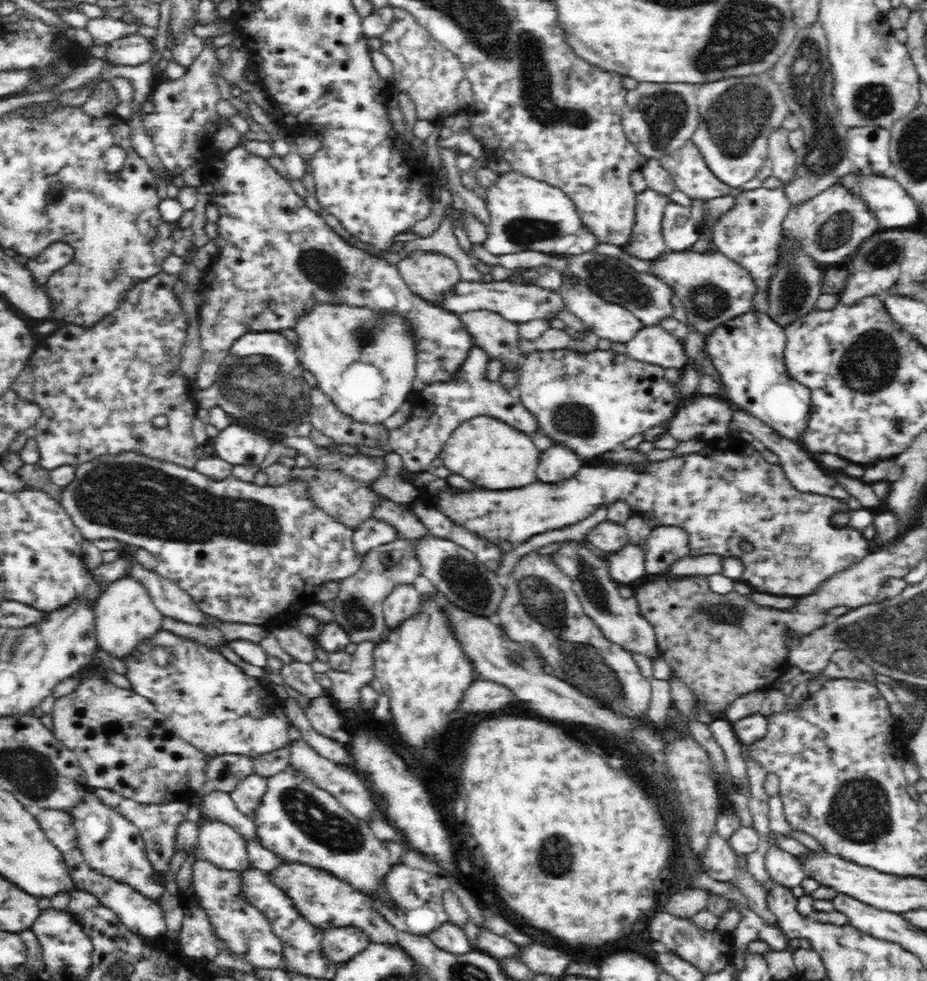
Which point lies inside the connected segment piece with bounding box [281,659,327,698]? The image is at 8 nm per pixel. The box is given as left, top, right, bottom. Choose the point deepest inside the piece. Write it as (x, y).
(299, 675)

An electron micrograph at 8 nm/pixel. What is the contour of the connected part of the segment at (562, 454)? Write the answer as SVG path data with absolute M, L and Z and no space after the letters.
M555 444L541 452L534 472L538 481L558 483L572 478L582 466L580 456L576 456L572 449Z

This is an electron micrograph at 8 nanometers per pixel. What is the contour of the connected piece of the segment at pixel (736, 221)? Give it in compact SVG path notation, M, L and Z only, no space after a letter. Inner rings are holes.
M784 185L779 188L760 187L754 190L742 190L735 197L736 208L726 214L717 225L712 226L713 240L718 251L749 268L757 278L762 293L767 293L769 280L773 275L770 264L776 258L776 244L780 238L780 224L786 210L790 208L791 200Z

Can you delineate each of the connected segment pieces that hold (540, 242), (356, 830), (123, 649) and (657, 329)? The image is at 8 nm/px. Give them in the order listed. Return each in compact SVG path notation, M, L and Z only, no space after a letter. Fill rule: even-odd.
M512 170L510 172L500 174L496 182L490 188L487 188L487 200L485 202L487 204L487 209L489 210L489 217L491 218L491 221L489 222L489 225L487 225L489 235L483 242L483 246L490 253L495 254L496 256L500 256L501 254L510 254L514 249L542 251L547 255L563 257L566 254L580 254L580 252L586 252L586 250L594 250L594 248L596 248L598 244L602 243L599 239L599 236L594 232L594 230L592 230L587 224L585 224L585 222L582 222L581 214L579 213L574 199L570 198L570 195L565 190L562 190L560 186L554 186L553 184L550 184L545 180L524 176L518 171Z
M291 762L283 772L267 778L266 794L253 814L253 820L257 826L258 841L262 846L276 851L278 856L290 862L302 862L322 868L348 881L363 893L377 895L381 899L385 897L387 874L393 869L394 864L390 862L390 852L386 849L384 841L374 834L368 823L359 821L331 792L318 786L310 775L298 770Z
M133 572L105 583L94 600L98 648L105 649L116 657L126 654L140 640L152 637L161 630L163 614L153 603L146 585L138 580Z
M658 324L643 326L629 340L628 353L634 360L679 370L689 361L682 339Z

